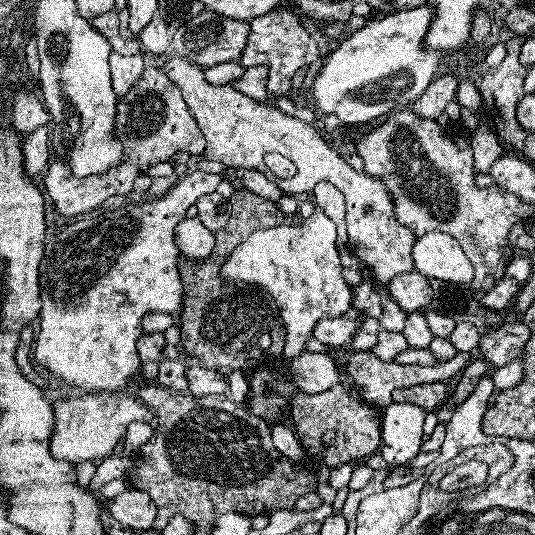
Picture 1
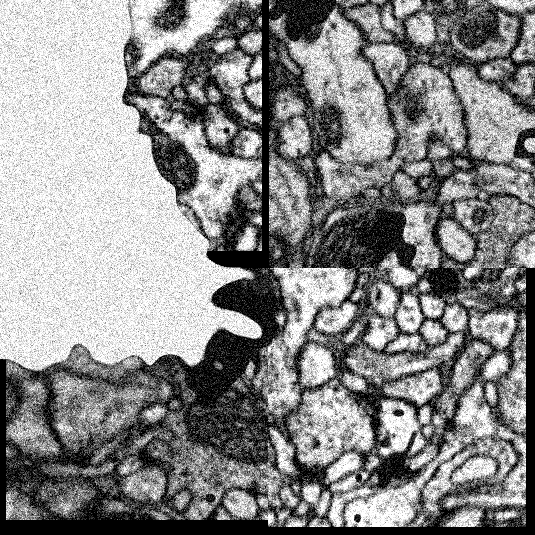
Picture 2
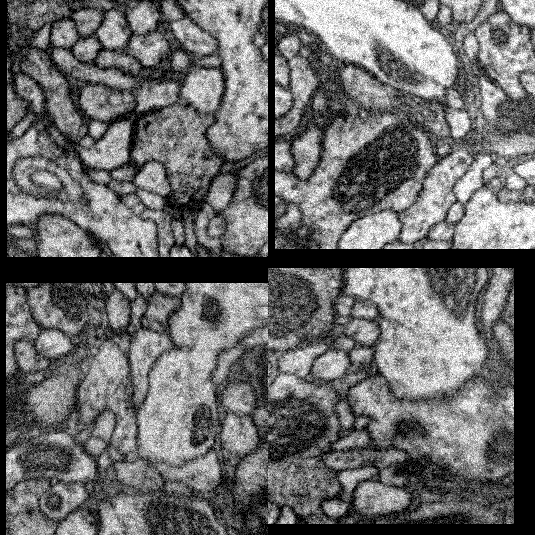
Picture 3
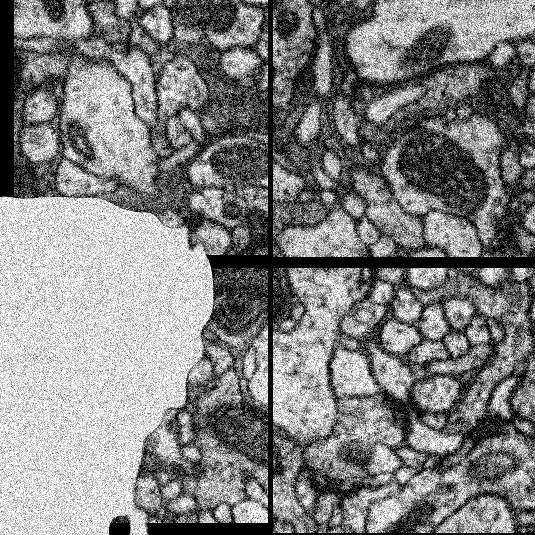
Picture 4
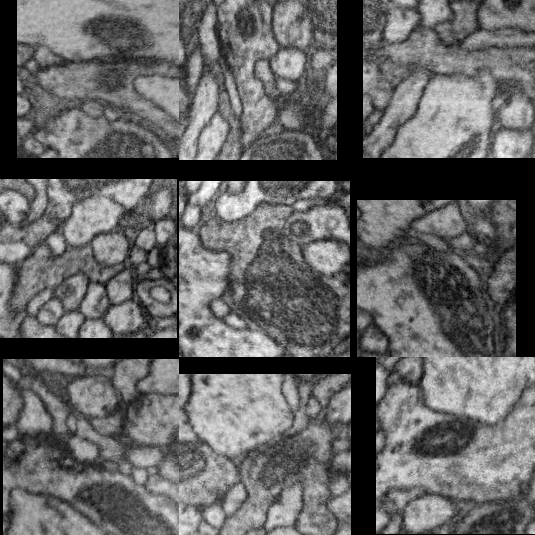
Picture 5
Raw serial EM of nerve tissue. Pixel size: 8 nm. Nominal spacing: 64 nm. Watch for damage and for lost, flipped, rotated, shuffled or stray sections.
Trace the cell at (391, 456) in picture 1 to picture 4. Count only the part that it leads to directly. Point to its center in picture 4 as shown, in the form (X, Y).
(421, 437)

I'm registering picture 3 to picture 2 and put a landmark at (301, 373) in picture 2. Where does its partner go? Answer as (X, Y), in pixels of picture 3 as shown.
(227, 96)

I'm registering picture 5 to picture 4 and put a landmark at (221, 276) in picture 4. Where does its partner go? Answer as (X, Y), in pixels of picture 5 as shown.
(314, 288)

